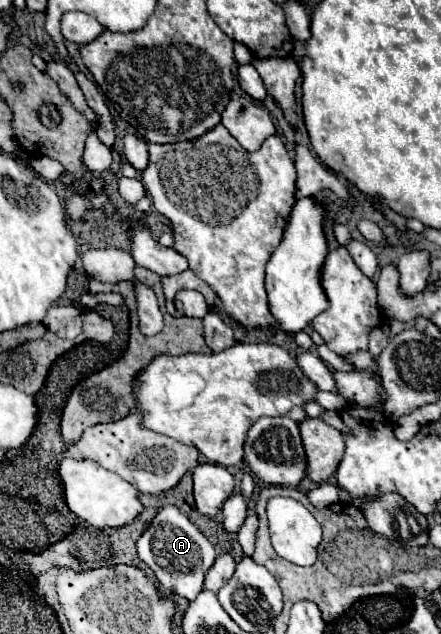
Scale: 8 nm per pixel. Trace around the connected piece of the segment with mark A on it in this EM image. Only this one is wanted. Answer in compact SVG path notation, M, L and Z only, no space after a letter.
M162 506L158 510L150 526L136 540L136 548L140 560L154 570L160 586L188 600L194 600L202 592L204 576L216 560L210 540L176 506Z

